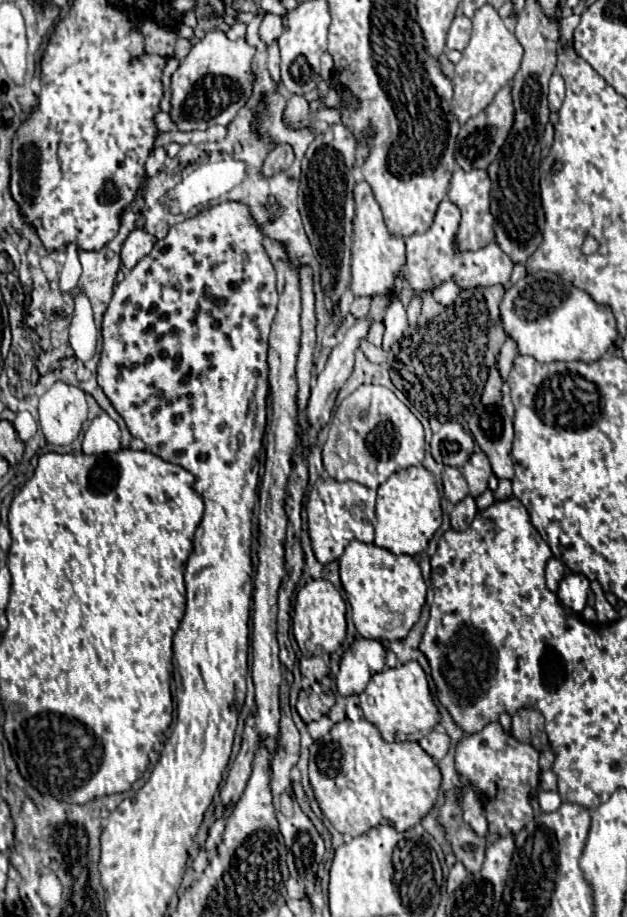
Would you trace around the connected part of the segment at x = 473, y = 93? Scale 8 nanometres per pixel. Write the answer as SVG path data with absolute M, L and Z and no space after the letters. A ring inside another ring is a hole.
M491 4L481 6L469 20L471 20L469 44L463 50L463 58L459 60L459 64L455 64L453 72L453 88L455 88L453 114L461 124L465 124L471 116L477 116L491 104L499 88L513 80L523 58L523 46L519 44L515 34L507 30L499 12Z

